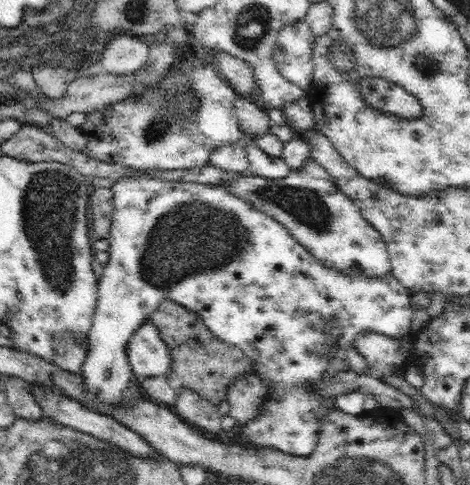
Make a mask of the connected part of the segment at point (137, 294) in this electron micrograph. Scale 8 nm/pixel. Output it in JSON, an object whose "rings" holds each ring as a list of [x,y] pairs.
{"rings":[[[130,175],[127,177],[119,178],[117,181],[113,181],[113,185],[111,186],[113,192],[113,215],[112,215],[112,222],[111,222],[111,229],[109,235],[107,236],[107,241],[109,242],[109,260],[103,268],[102,278],[97,286],[97,305],[95,306],[94,318],[91,324],[91,329],[87,334],[87,340],[89,341],[88,352],[86,354],[86,360],[82,366],[82,370],[80,375],[84,377],[84,387],[86,387],[86,391],[88,393],[92,393],[100,403],[104,403],[104,405],[115,405],[118,403],[123,403],[124,401],[132,401],[132,403],[138,398],[144,396],[144,392],[140,388],[138,384],[139,379],[133,373],[132,367],[128,364],[128,359],[126,356],[126,345],[130,340],[130,337],[146,322],[147,319],[151,317],[151,314],[154,314],[158,304],[162,302],[162,300],[166,300],[166,298],[173,300],[176,304],[180,306],[185,306],[188,310],[195,312],[206,325],[206,328],[212,332],[212,334],[218,338],[219,340],[223,340],[228,344],[237,346],[241,348],[241,351],[244,353],[244,356],[247,356],[253,362],[253,369],[255,370],[255,374],[258,375],[264,382],[267,382],[269,386],[268,394],[264,399],[264,402],[260,405],[259,413],[256,418],[250,419],[246,424],[241,425],[242,434],[240,437],[245,441],[248,441],[251,445],[254,446],[262,446],[262,447],[274,447],[286,454],[292,454],[297,456],[307,456],[312,454],[312,452],[316,449],[318,445],[318,438],[320,435],[321,426],[322,426],[322,418],[324,418],[324,406],[326,406],[326,402],[328,400],[333,400],[334,398],[327,399],[322,395],[318,395],[318,393],[314,393],[314,386],[318,384],[318,382],[324,382],[324,380],[328,380],[330,376],[334,376],[334,374],[338,374],[338,372],[346,371],[346,354],[348,354],[348,350],[350,350],[350,346],[352,346],[354,340],[356,340],[356,336],[358,334],[362,334],[362,332],[368,332],[371,330],[372,332],[379,332],[380,334],[385,334],[386,336],[390,336],[395,339],[402,339],[411,336],[410,332],[410,321],[412,320],[412,312],[414,309],[410,306],[412,304],[411,292],[402,284],[400,283],[390,272],[388,276],[382,276],[382,278],[373,278],[372,276],[366,276],[360,272],[353,272],[351,276],[348,273],[342,272],[334,272],[334,270],[330,270],[330,268],[326,268],[326,266],[322,266],[314,256],[306,250],[306,247],[302,246],[302,244],[298,243],[292,235],[290,235],[290,230],[286,229],[286,226],[278,223],[274,217],[270,217],[270,215],[266,214],[266,212],[262,211],[262,209],[258,209],[258,206],[254,205],[254,203],[250,201],[245,201],[242,198],[236,197],[236,195],[230,193],[224,185],[211,185],[211,184],[202,184],[198,182],[178,182],[174,180],[162,180],[158,179],[158,177],[146,177],[146,175]]]}

